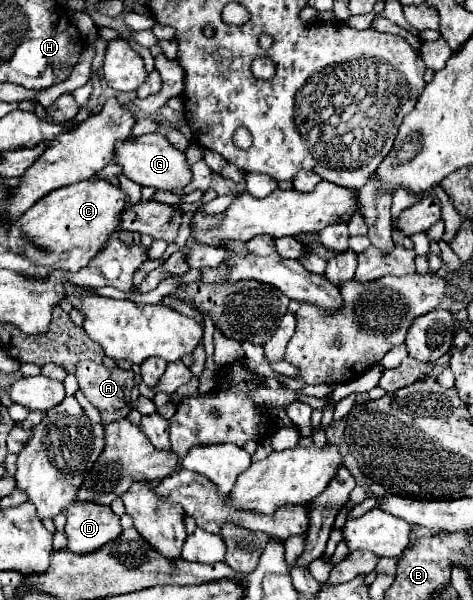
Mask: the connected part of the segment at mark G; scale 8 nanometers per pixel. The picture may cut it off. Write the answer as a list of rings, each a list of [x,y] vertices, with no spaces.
[[[144,134],[138,138],[126,138],[118,140],[114,148],[114,162],[122,166],[122,172],[126,178],[140,186],[150,186],[156,190],[170,190],[176,194],[182,194],[182,188],[190,182],[190,168],[186,164],[184,152],[176,150],[166,136],[162,134]]]

